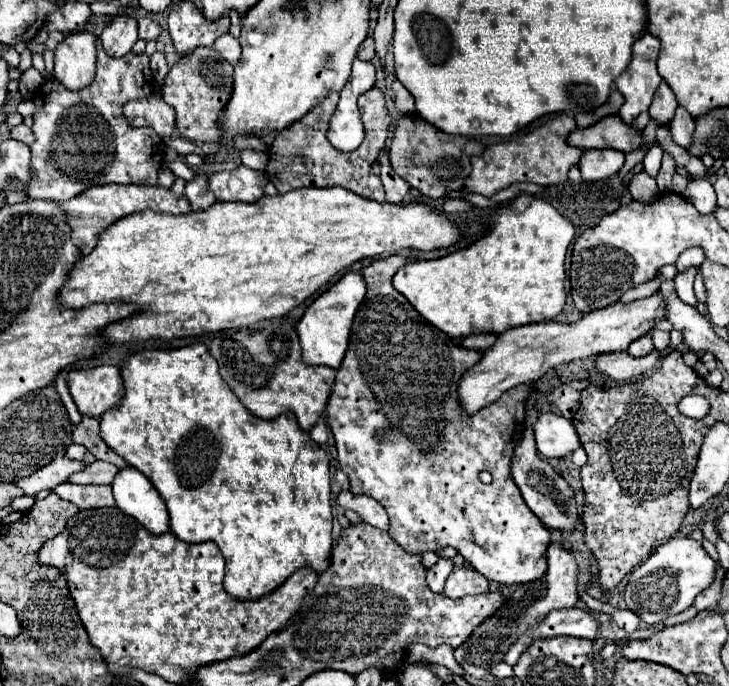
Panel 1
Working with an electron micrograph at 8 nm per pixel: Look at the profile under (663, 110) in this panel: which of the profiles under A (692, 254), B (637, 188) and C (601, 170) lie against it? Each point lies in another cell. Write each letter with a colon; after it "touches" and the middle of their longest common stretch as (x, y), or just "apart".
A: apart
B: apart
C: apart

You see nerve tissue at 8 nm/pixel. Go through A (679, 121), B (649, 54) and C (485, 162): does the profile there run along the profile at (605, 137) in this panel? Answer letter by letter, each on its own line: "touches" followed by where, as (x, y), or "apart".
A: apart
B: touches (622, 119)
C: touches (571, 144)

